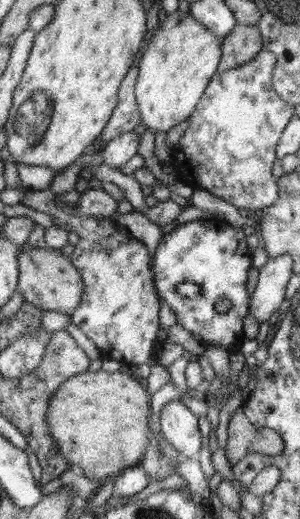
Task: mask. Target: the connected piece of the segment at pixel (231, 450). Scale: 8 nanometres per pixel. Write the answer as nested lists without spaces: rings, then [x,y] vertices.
[[[242,405],[232,414],[227,434],[224,452],[231,467],[251,452],[278,455],[284,449],[284,440],[280,435],[271,428],[251,424]]]

